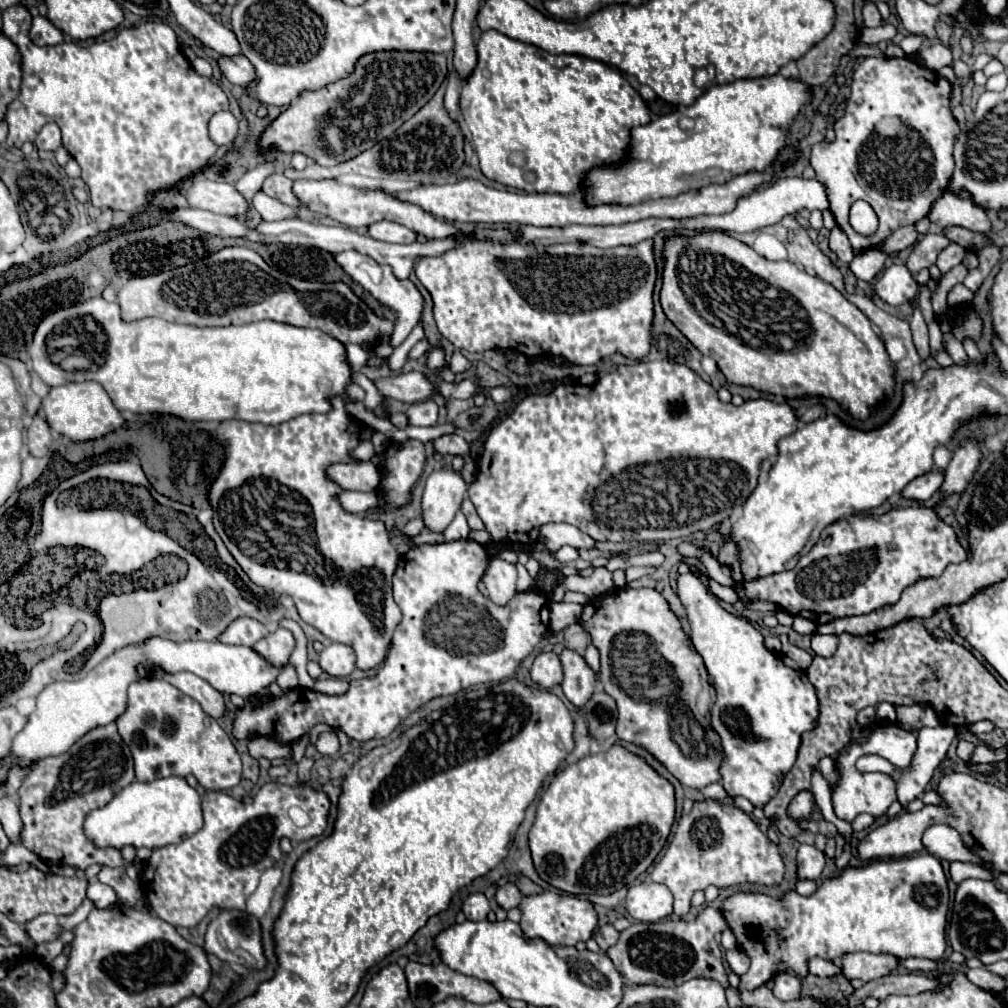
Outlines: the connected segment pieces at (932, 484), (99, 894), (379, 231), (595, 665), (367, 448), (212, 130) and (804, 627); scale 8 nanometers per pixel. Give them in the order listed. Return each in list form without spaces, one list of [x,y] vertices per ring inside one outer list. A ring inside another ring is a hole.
[[[933,468],[931,472],[917,476],[911,484],[907,484],[905,490],[903,490],[903,496],[913,498],[913,500],[927,500],[939,490],[943,480],[945,480],[943,472],[939,468]]]
[[[97,880],[89,882],[87,898],[89,898],[95,906],[111,906],[111,904],[117,900],[115,892],[113,892],[109,886],[105,886],[105,884],[97,882]]]
[[[387,220],[375,222],[373,226],[367,228],[367,232],[375,240],[397,242],[397,244],[411,244],[411,242],[415,242],[415,236],[417,236],[407,226],[401,226],[401,224],[395,224],[395,222],[387,222]]]
[[[589,646],[583,658],[585,658],[587,666],[589,666],[597,676],[599,676],[599,656],[597,656],[597,654],[599,654],[599,652],[597,652],[597,648],[595,648],[595,646]]]
[[[371,439],[362,441],[357,448],[353,449],[351,456],[361,461],[369,461],[374,455],[374,447]]]
[[[217,112],[209,120],[209,136],[219,146],[231,144],[237,136],[237,130],[239,130],[239,122],[231,112]]]
[[[795,618],[795,622],[793,622],[793,630],[797,634],[813,634],[815,628],[817,628],[815,622],[809,622],[807,618]]]

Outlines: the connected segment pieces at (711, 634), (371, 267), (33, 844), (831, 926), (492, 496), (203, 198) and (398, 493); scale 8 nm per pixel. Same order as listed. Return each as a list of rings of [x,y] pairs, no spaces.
[[[693,572],[681,574],[677,578],[677,596],[689,616],[691,642],[703,656],[705,668],[709,672],[709,682],[717,692],[717,702],[711,708],[711,726],[719,734],[723,748],[723,760],[719,768],[721,784],[729,798],[743,796],[755,808],[763,808],[765,802],[769,802],[769,798],[777,794],[781,778],[793,768],[793,762],[801,748],[801,734],[817,728],[817,690],[813,690],[813,684],[809,682],[805,672],[785,666],[779,654],[769,652],[757,628],[751,622],[743,622],[743,618],[727,612],[709,592],[709,588],[701,582],[701,578],[697,578]]]
[[[345,250],[341,254],[333,254],[333,258],[345,270],[345,274],[349,274],[365,292],[369,292],[383,306],[397,312],[397,322],[395,322],[395,332],[391,336],[391,344],[399,346],[423,318],[423,304],[425,304],[423,294],[417,290],[417,286],[409,278],[405,282],[401,282],[389,266],[379,266],[377,262],[371,262],[369,256],[357,252],[357,250]]]
[[[107,724],[101,728],[95,728],[87,732],[81,740],[77,740],[65,754],[55,758],[41,760],[31,774],[23,780],[19,788],[19,816],[23,822],[21,830],[21,844],[35,852],[41,860],[55,862],[57,866],[71,866],[75,870],[85,870],[91,864],[101,864],[109,868],[123,868],[125,860],[119,850],[115,848],[95,848],[91,842],[87,842],[83,834],[83,820],[89,810],[105,806],[121,788],[129,786],[135,780],[133,770],[133,756],[129,746],[125,746],[123,738],[117,732],[115,724]]]
[[[919,852],[899,860],[875,860],[861,868],[845,868],[837,878],[823,882],[823,886],[809,898],[797,892],[785,894],[781,900],[773,900],[765,894],[735,894],[727,898],[721,912],[737,936],[737,944],[751,958],[751,968],[741,976],[739,990],[755,990],[763,986],[773,972],[789,970],[799,978],[807,976],[807,960],[821,956],[825,960],[837,960],[845,952],[871,952],[893,954],[897,958],[929,958],[941,960],[947,940],[947,904],[949,888],[941,866],[941,860],[929,852]]]
[[[653,360],[653,362],[637,362],[631,366],[617,366],[613,372],[603,376],[595,386],[559,384],[549,394],[535,394],[523,398],[515,406],[515,410],[491,430],[485,442],[483,456],[479,460],[479,474],[475,482],[469,486],[469,498],[475,504],[479,518],[483,520],[487,532],[495,542],[513,542],[513,544],[519,542],[531,546],[537,542],[541,526],[549,522],[573,524],[581,532],[589,534],[593,540],[609,540],[609,542],[635,542],[635,540],[659,542],[659,540],[685,538],[693,532],[707,532],[709,528],[729,518],[735,508],[745,504],[745,500],[757,486],[761,460],[775,456],[779,438],[795,432],[797,424],[799,424],[797,416],[787,404],[775,404],[769,400],[749,400],[743,402],[741,406],[723,404],[717,398],[717,390],[709,382],[705,382],[701,376],[697,376],[693,370],[681,364]]]
[[[195,174],[179,186],[179,192],[193,208],[209,210],[223,216],[239,216],[247,212],[243,194],[229,182],[207,180],[201,174]]]
[[[407,440],[401,450],[395,450],[393,446],[385,452],[385,468],[381,470],[383,480],[383,512],[395,510],[409,502],[409,490],[417,482],[425,462],[425,448],[419,440]]]

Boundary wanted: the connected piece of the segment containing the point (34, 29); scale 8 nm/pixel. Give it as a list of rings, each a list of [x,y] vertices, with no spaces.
[[[35,16],[33,18],[33,26],[31,26],[31,32],[29,32],[31,40],[37,44],[37,46],[51,46],[51,44],[61,44],[65,40],[63,32],[57,30],[47,18],[43,16]]]

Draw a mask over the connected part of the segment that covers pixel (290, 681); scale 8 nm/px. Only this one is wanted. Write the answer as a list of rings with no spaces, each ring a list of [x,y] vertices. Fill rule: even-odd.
[[[287,664],[281,672],[279,672],[279,676],[277,676],[277,680],[275,680],[277,684],[279,684],[279,688],[281,690],[293,690],[293,688],[297,688],[299,686],[299,678],[297,678],[297,672],[295,672],[295,666],[291,666],[291,664]]]

